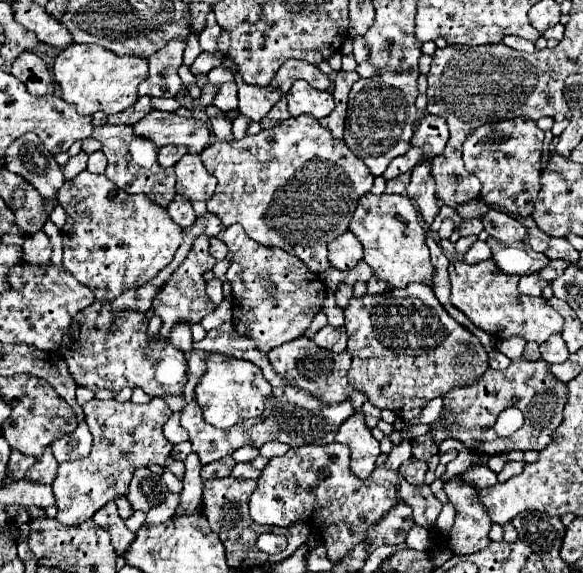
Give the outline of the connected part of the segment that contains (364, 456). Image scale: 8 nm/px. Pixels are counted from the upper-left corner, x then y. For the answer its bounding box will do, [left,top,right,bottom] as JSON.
[335,415,379,479]

